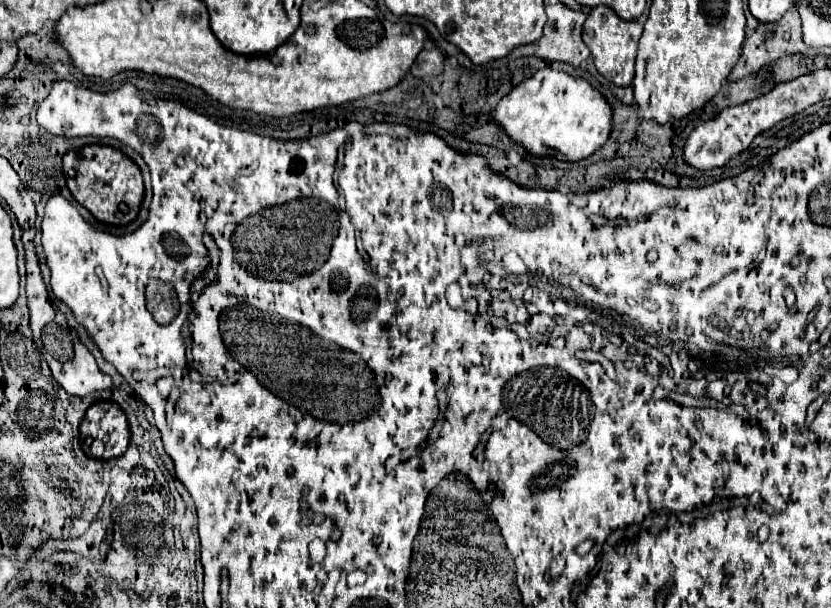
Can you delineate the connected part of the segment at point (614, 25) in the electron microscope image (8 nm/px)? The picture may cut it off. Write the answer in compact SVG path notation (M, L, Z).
M593 7L583 25L583 43L589 47L597 71L619 87L627 87L633 81L635 73L635 55L637 43L643 27L637 21L623 21L609 7Z

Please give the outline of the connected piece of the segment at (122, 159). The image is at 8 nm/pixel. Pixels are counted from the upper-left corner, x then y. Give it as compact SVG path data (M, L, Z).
M85 145L63 157L63 171L65 167L75 169L73 177L67 175L67 187L73 199L81 203L97 221L127 225L137 217L143 201L143 177L139 167L125 153L109 145Z

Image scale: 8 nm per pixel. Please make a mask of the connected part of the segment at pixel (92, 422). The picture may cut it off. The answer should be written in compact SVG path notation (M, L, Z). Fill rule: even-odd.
M113 401L93 403L81 421L83 451L95 459L113 459L129 445L129 425L121 407Z

